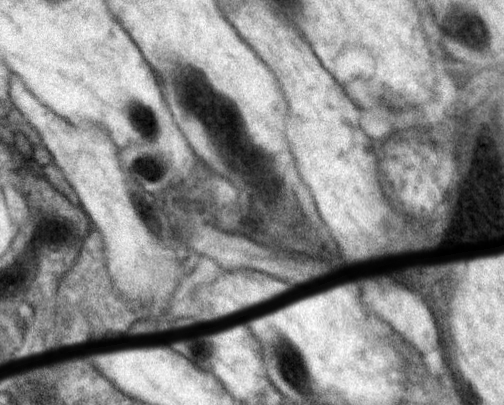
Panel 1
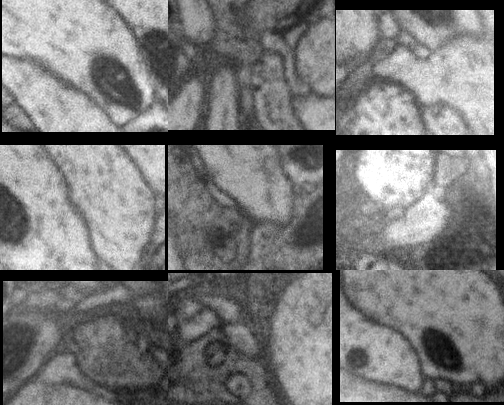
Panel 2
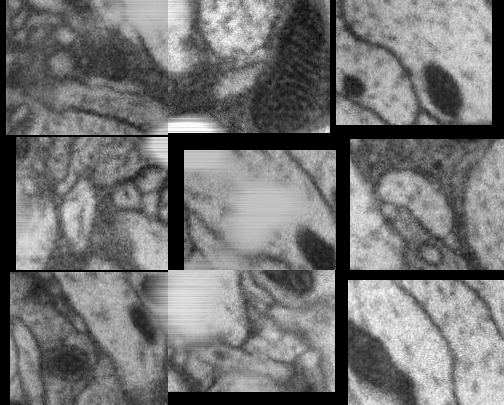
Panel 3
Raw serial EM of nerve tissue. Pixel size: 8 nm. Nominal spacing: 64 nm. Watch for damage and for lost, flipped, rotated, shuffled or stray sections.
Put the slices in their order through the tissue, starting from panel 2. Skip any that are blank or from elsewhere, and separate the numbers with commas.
2, 3, 1

